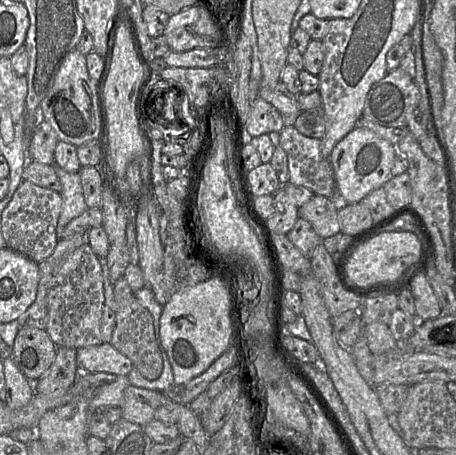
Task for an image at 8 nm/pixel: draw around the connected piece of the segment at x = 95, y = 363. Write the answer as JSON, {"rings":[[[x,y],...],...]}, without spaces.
{"rings":[[[110,343],[79,348],[76,360],[81,372],[127,376],[133,370],[131,360]]]}

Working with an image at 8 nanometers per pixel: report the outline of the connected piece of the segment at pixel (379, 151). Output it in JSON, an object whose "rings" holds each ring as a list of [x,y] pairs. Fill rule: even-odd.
{"rings":[[[355,126],[333,148],[329,160],[334,171],[338,193],[344,203],[360,202],[370,192],[381,187],[391,178],[391,168],[396,155],[397,145],[377,136],[363,126]]]}

